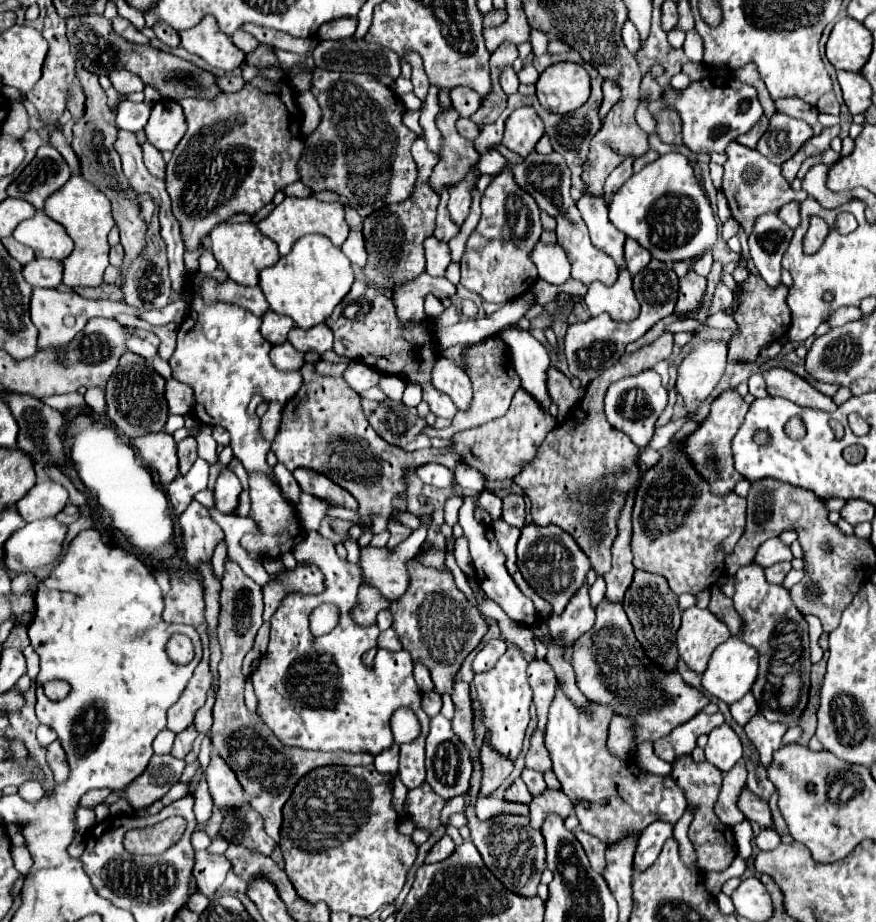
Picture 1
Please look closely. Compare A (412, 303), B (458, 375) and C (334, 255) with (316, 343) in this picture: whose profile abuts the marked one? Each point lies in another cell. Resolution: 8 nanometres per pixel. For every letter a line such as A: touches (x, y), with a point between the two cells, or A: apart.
A: apart
B: apart
C: touches (309, 327)

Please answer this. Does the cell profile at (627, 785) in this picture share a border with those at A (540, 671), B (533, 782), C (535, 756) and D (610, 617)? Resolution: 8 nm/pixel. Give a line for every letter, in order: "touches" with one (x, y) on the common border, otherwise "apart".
A: touches (549, 708)
B: touches (545, 781)
C: touches (547, 753)
D: touches (604, 705)

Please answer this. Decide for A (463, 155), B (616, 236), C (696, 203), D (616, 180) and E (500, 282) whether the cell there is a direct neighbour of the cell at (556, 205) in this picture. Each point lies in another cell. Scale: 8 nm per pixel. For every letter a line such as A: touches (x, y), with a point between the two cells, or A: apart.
A: apart
B: touches (591, 240)
C: apart
D: apart
E: touches (524, 189)

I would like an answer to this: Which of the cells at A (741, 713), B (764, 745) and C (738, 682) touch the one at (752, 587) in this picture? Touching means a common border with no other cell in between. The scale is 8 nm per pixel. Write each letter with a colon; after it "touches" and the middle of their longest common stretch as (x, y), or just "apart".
A: touches (756, 700)
B: touches (773, 721)
C: touches (758, 658)

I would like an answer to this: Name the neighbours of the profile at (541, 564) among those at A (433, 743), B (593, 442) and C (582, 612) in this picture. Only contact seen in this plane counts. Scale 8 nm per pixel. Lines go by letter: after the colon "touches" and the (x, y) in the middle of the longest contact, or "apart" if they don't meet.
A: apart
B: touches (571, 537)
C: touches (568, 601)

